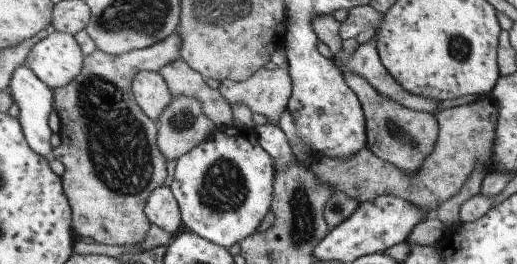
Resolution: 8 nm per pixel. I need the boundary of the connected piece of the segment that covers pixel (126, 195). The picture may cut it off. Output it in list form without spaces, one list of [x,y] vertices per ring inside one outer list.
[[[176,31],[164,41],[149,48],[130,50],[120,55],[95,49],[85,57],[82,73],[66,87],[53,90],[55,110],[61,115],[61,143],[53,151],[53,156],[65,165],[62,176],[63,186],[73,209],[73,227],[76,234],[92,237],[94,243],[132,246],[143,244],[147,240],[152,223],[146,213],[146,201],[154,191],[166,183],[168,167],[167,157],[162,153],[158,141],[159,126],[134,101],[130,85],[140,71],[159,72],[164,66],[175,62],[181,57],[183,35]]]

